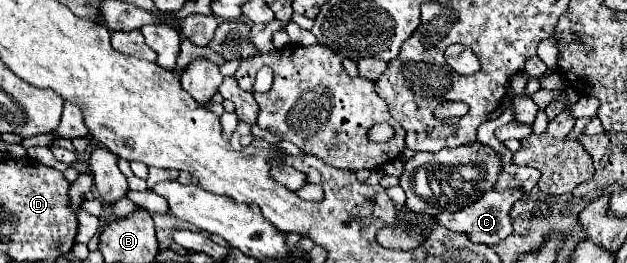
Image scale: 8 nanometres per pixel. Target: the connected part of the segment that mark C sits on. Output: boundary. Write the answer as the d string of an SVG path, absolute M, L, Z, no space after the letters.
M508 108L500 118L494 119L494 122L488 122L488 124L482 124L480 130L477 130L477 140L480 144L486 144L490 148L494 149L500 154L502 158L502 170L496 178L496 184L490 192L486 192L480 200L476 200L474 204L462 208L460 212L440 212L436 216L436 222L452 232L460 232L460 234L466 234L468 240L472 240L474 244L484 244L484 246L498 246L502 240L506 240L510 234L512 234L512 220L510 220L510 210L514 206L516 200L522 198L524 192L530 192L538 180L540 180L540 174L534 170L534 168L522 168L522 166L514 166L512 164L512 152L494 136L494 126L500 126L500 124L508 124L512 120L512 108Z

